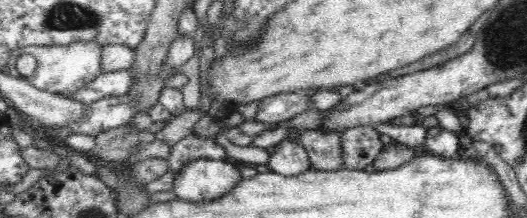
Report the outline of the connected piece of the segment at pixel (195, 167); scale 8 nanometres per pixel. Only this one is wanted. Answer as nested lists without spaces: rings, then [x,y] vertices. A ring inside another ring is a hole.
[[[196,159],[176,174],[172,190],[190,202],[214,201],[242,180],[240,170],[225,160]]]

